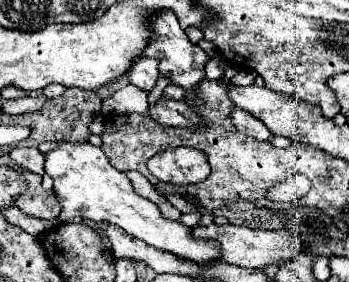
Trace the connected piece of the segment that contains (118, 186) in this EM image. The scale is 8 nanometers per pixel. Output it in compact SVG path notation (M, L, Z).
M61 142L59 148L53 152L47 152L45 172L53 178L53 192L61 204L59 222L69 222L73 218L85 218L93 222L113 224L121 228L125 234L143 240L147 246L153 246L157 250L175 254L181 260L189 260L193 264L205 266L207 262L221 260L221 248L215 240L195 238L191 228L181 224L179 220L167 220L163 218L157 204L151 200L139 196L133 190L133 184L129 182L125 172L119 172L113 168L103 154L101 148L85 142L85 144L73 144L73 142Z

